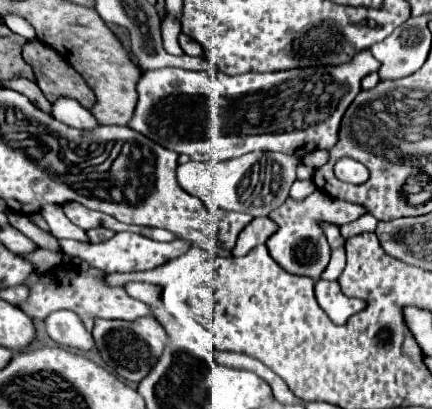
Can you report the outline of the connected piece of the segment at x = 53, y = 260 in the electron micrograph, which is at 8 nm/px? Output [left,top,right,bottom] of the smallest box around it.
[26,249,60,271]

